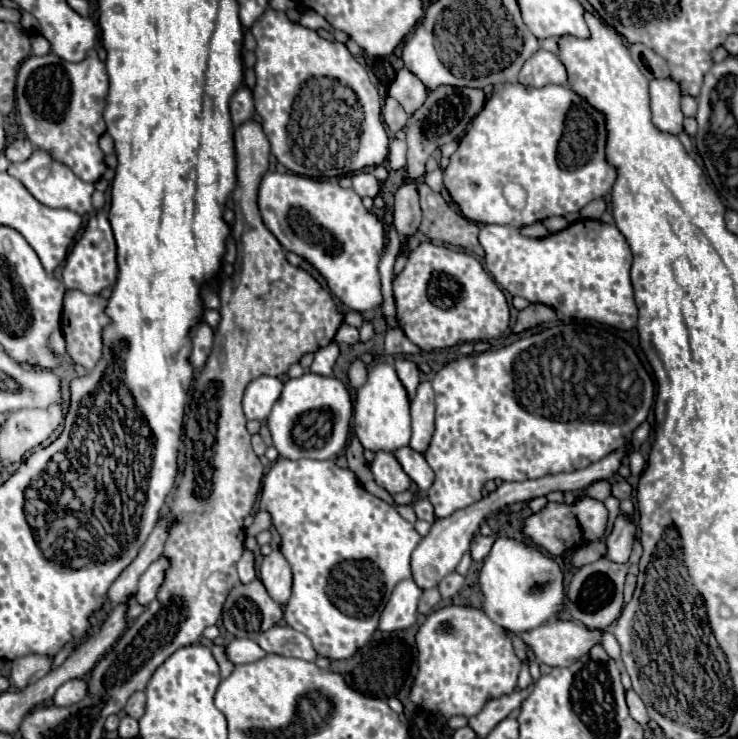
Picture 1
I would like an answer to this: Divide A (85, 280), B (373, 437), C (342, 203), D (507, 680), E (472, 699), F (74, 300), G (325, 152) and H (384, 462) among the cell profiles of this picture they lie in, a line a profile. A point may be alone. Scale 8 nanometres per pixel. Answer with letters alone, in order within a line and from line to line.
A
B
C
D E
F
G
H

